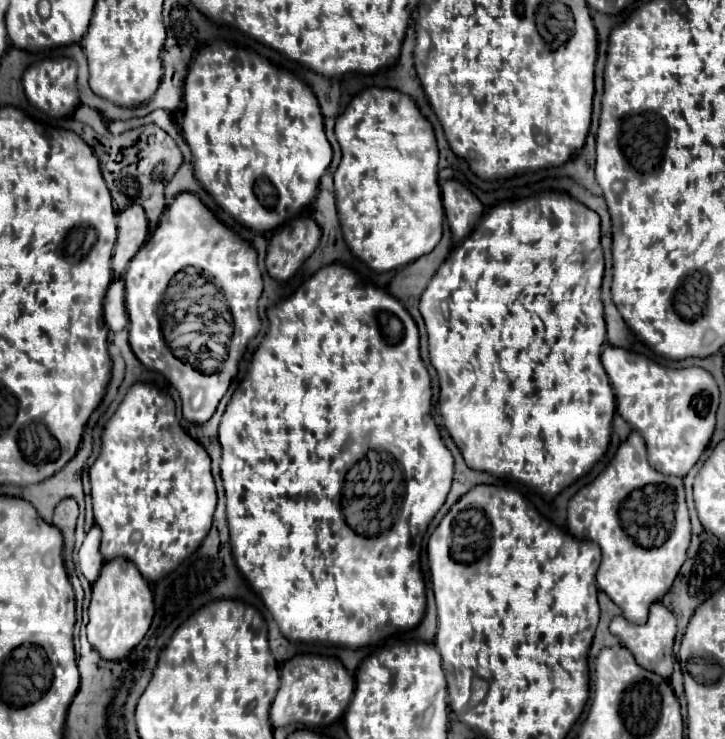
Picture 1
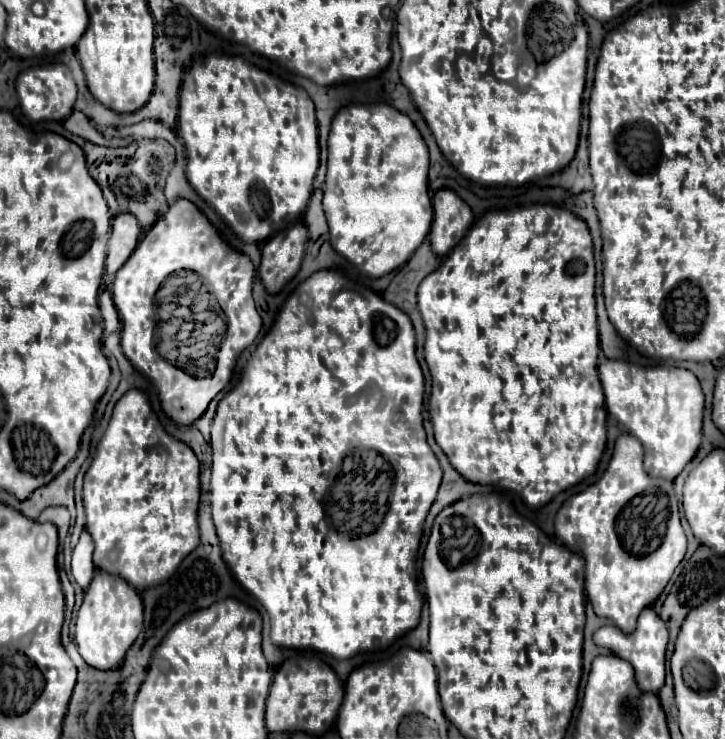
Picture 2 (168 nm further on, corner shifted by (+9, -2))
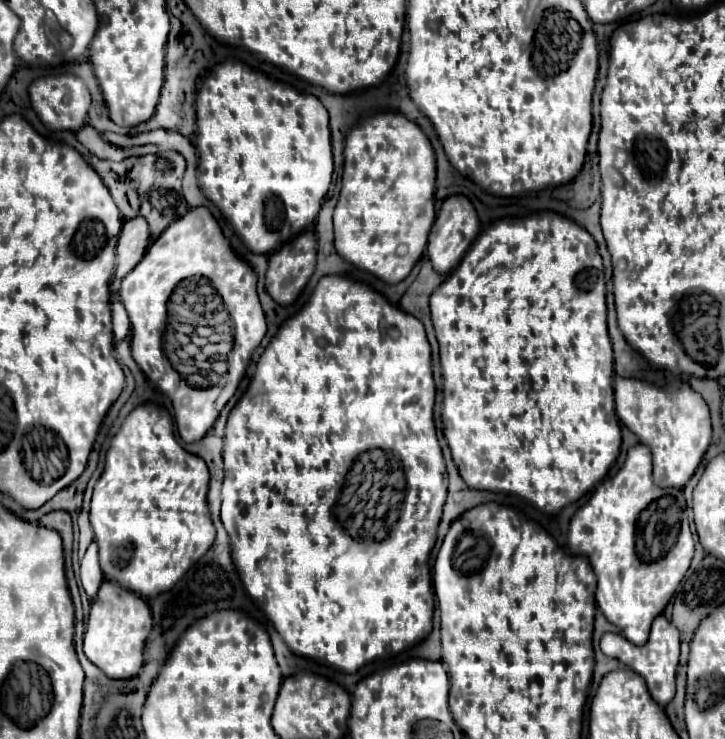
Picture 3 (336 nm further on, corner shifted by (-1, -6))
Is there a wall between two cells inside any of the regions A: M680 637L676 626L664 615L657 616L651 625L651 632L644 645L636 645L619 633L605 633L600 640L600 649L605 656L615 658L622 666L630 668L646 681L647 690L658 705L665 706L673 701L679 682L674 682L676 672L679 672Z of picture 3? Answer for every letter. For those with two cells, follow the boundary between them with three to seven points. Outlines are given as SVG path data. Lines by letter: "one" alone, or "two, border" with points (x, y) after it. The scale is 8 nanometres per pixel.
A: one

